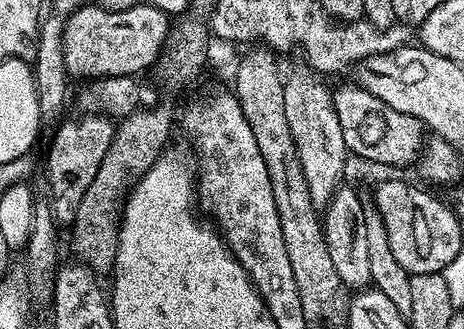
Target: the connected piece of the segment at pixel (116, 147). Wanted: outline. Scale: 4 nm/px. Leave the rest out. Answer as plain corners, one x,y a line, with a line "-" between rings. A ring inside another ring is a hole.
157,105
154,109
136,109
116,122
107,155
103,155
103,163
99,163
99,171
95,171
95,179
91,179
91,187
87,187
87,195
83,195
83,203
79,203
79,211
71,222
73,253
77,256
74,258
80,264
94,271
110,268
117,245
119,214
127,190
132,182
146,173
166,148
165,143
173,125
175,129
175,117
173,121
173,113
165,105

